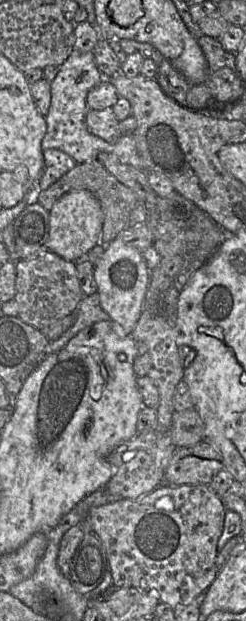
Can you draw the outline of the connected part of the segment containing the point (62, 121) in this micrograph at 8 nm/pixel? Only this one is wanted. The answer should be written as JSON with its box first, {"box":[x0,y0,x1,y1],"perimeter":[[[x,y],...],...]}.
{"box":[41,48,142,169],"perimeter":[[[74,48],[51,82],[51,103],[46,115],[47,131],[42,139],[41,147],[43,151],[50,148],[61,150],[70,155],[77,164],[97,160],[101,152],[113,153],[123,163],[142,169],[141,158],[132,135],[121,135],[115,143],[108,143],[88,130],[86,124],[86,114],[89,110],[87,95],[102,79],[105,78],[96,65],[93,52],[82,52]]]}

